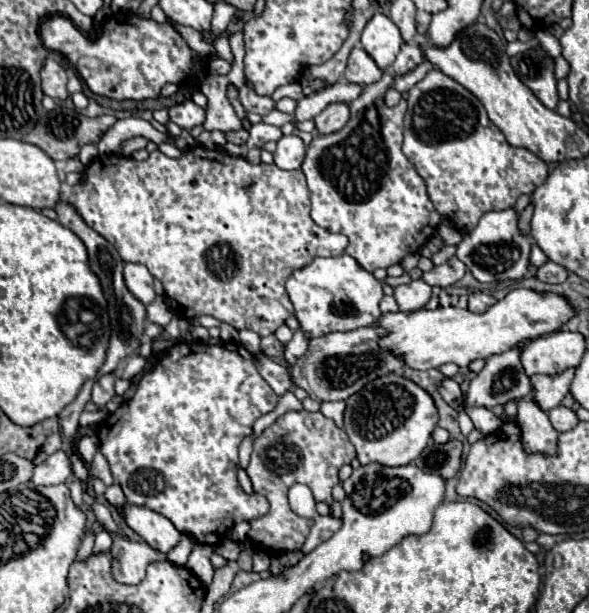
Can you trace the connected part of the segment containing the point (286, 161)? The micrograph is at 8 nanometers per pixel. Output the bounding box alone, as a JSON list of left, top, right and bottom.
[274,134,306,170]

